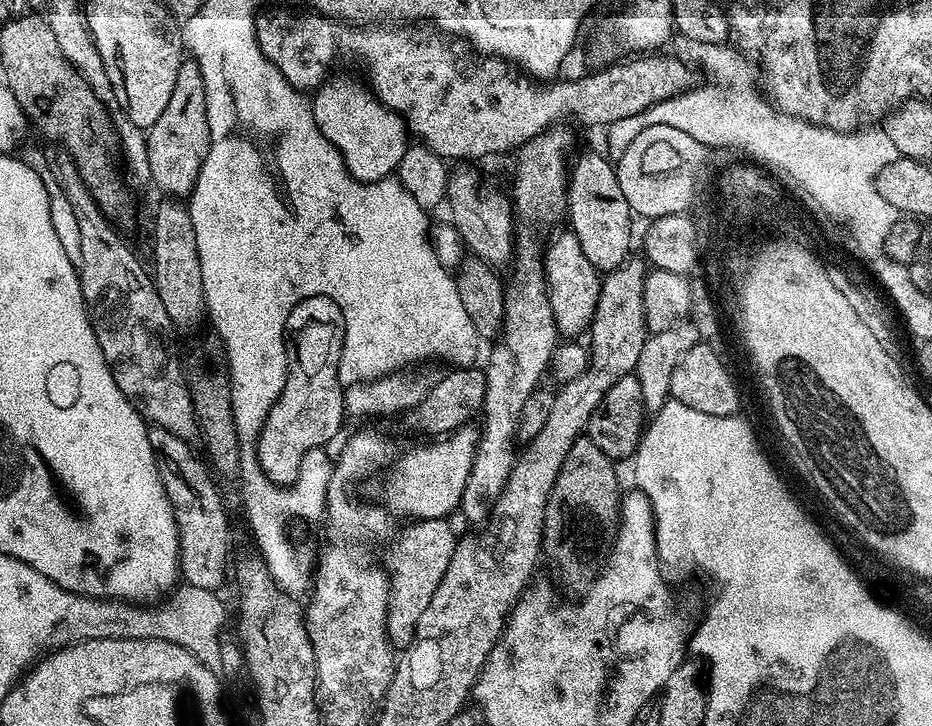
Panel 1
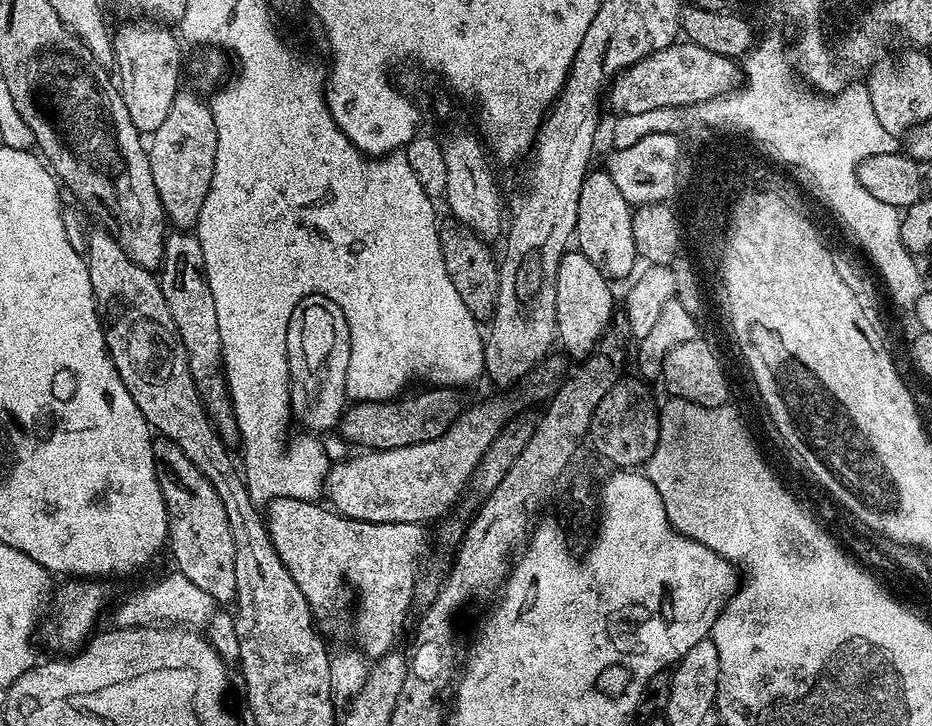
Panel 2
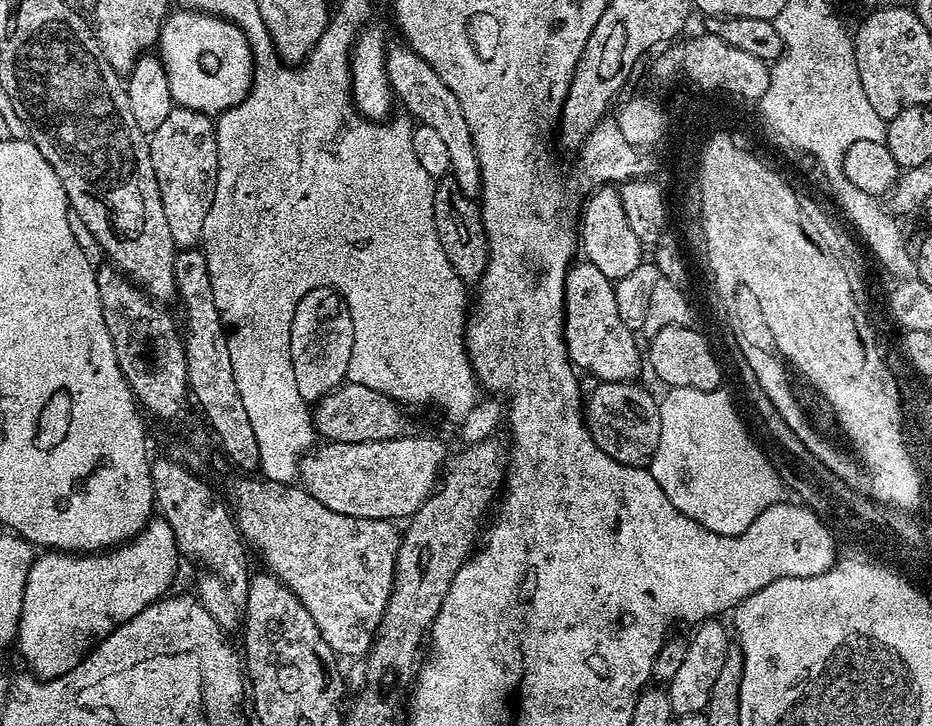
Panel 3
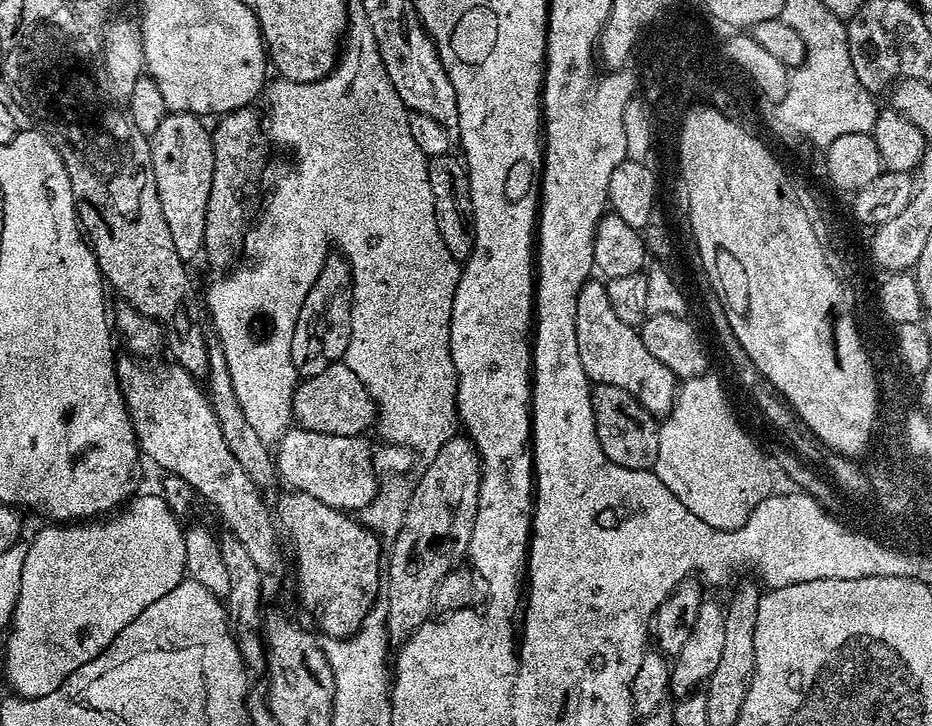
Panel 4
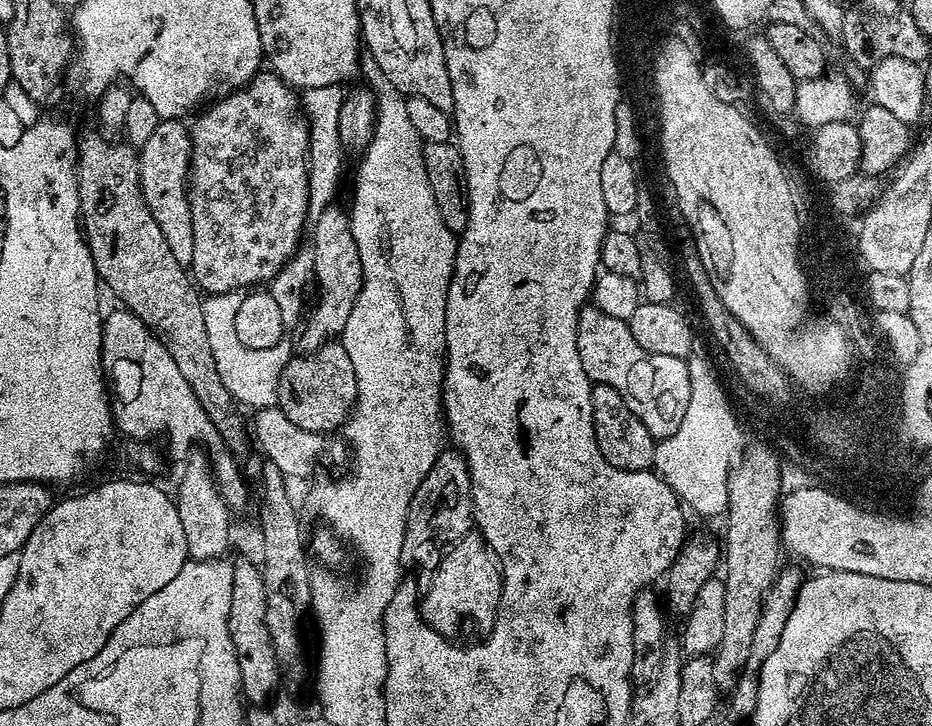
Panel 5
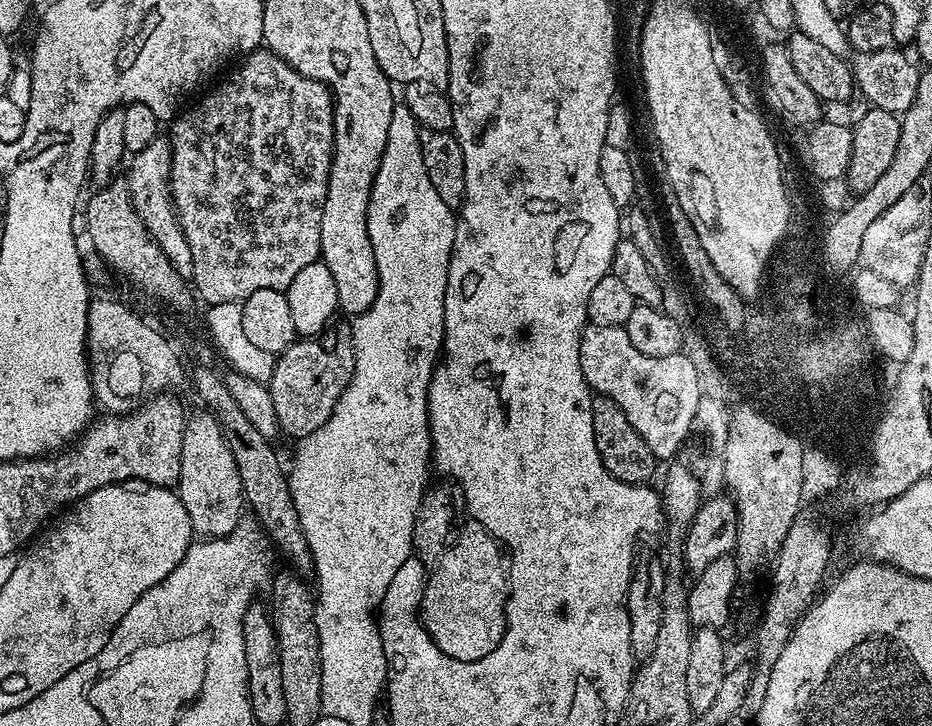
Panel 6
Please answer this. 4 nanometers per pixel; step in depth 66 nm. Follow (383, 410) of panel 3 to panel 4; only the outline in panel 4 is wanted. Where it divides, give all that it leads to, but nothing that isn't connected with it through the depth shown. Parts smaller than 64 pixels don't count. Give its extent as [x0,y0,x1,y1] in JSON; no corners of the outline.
[292,363,378,435]

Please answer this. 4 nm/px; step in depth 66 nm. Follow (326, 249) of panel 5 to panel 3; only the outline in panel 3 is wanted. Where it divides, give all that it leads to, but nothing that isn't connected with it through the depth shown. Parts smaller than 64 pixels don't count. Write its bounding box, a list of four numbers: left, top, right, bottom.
[290,288,354,402]

